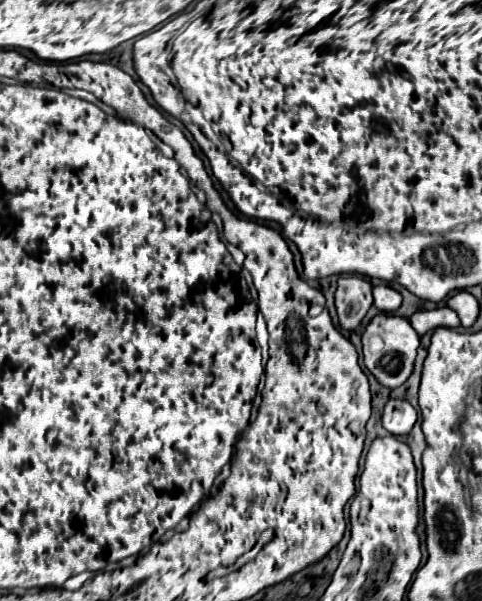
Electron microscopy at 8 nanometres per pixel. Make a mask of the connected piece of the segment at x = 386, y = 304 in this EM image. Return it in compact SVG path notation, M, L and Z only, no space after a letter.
M389 285L373 287L373 305L383 313L393 313L401 305L401 295Z

